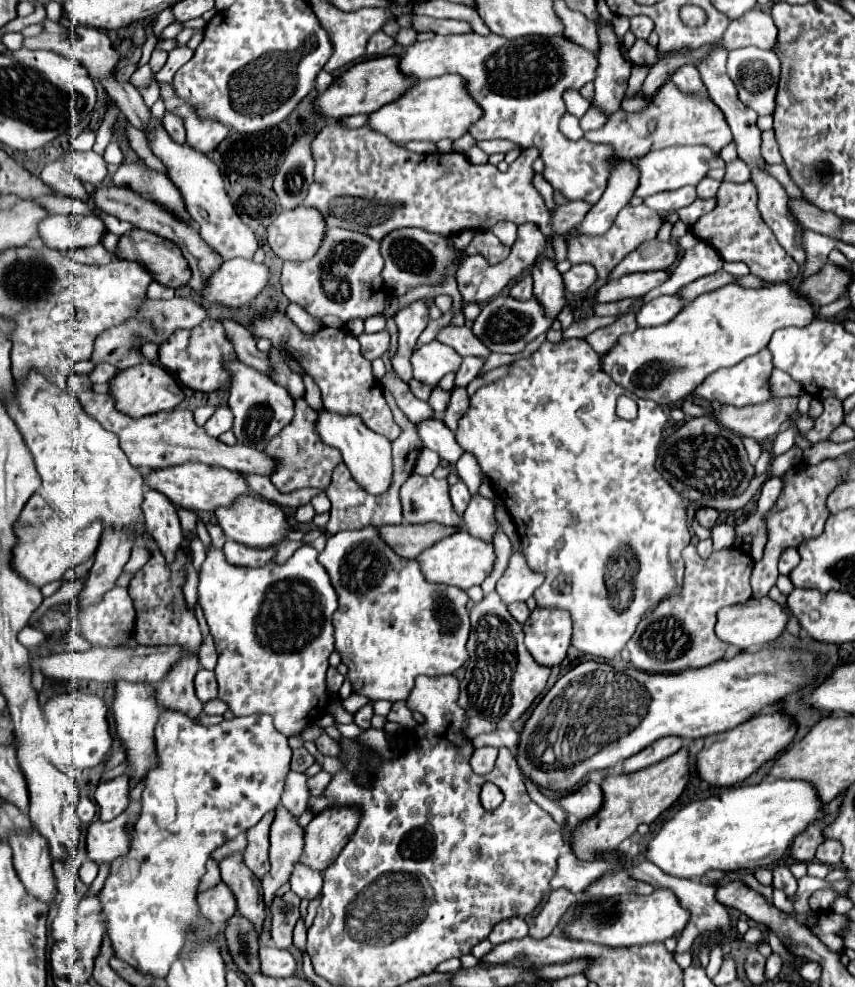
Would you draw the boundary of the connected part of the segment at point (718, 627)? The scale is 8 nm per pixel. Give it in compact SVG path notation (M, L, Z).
M769 597L763 599L749 599L743 605L731 605L725 607L717 613L717 623L715 623L715 633L721 641L729 643L731 647L737 649L749 649L749 651L757 651L769 643L773 643L787 625L787 613L783 611L783 607L775 601L771 601Z

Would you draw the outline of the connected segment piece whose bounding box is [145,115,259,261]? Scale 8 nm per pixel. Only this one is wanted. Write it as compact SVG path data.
M153 117L149 119L149 123L145 125L145 137L149 143L149 149L153 151L155 157L159 157L165 165L165 173L167 177L173 181L173 185L179 189L185 209L191 215L191 219L195 223L199 223L201 227L201 237L203 241L215 249L225 261L227 259L253 259L255 251L257 251L257 239L253 235L253 231L237 217L233 203L225 191L223 185L223 177L217 169L217 165L203 153L197 153L195 149L191 149L189 145L177 145L173 143L173 139L165 133L161 119Z

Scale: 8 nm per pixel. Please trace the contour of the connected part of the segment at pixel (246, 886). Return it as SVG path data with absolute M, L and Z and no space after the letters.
M233 853L231 857L225 857L221 863L221 879L225 885L229 885L229 889L233 891L235 899L237 899L237 909L239 913L253 921L255 929L261 935L263 929L263 921L265 921L265 905L263 905L263 897L259 901L259 883L253 877L251 869L243 863L243 855L241 853Z

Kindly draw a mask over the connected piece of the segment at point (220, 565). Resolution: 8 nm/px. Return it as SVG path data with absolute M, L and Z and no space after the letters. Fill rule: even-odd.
M311 545L297 549L285 565L269 561L265 567L257 569L233 567L225 561L221 549L209 547L199 573L199 603L219 653L215 667L219 699L229 703L235 717L267 713L273 717L277 731L293 737L325 715L329 705L325 673L329 667L329 655L335 649L331 615L337 609L337 593Z

